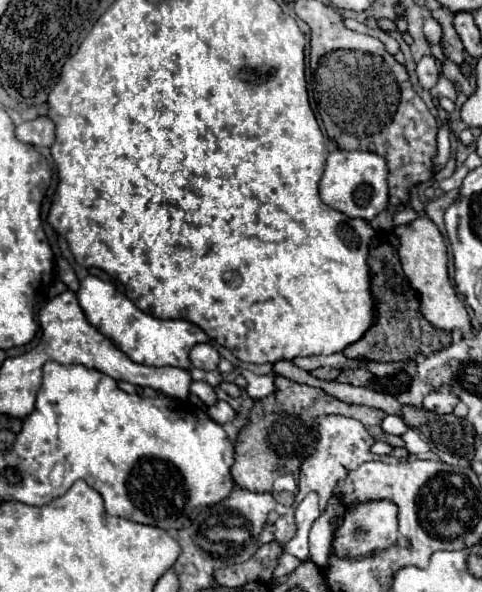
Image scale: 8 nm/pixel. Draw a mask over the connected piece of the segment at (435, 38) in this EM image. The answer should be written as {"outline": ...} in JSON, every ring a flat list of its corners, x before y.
{"outline":[[431,17,425,21,425,27,423,27,423,33,425,33,425,39,433,45,439,45,441,43,441,27,439,23]]}

